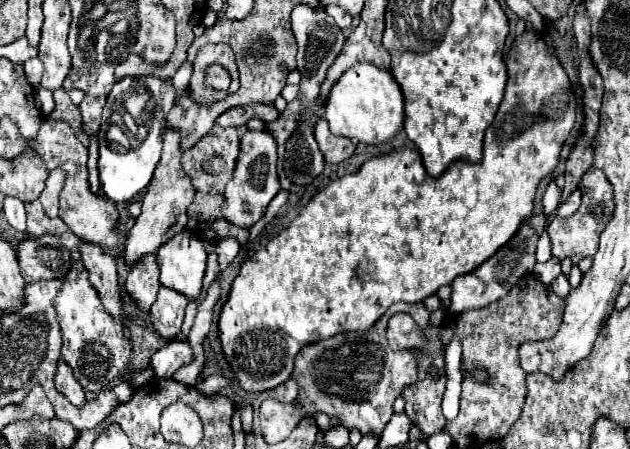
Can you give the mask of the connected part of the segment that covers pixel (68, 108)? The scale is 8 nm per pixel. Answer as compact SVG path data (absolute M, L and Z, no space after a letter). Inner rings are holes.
M55 89L53 91L55 97L55 111L49 115L51 121L67 121L71 125L71 129L75 131L77 139L85 145L85 141L89 141L89 137L81 131L81 115L79 115L79 107L75 107L69 99L69 95L63 89Z

